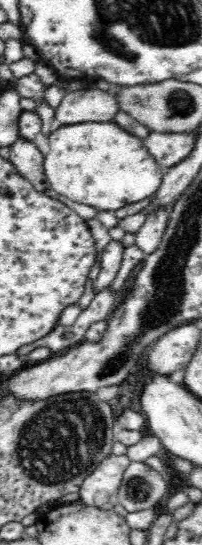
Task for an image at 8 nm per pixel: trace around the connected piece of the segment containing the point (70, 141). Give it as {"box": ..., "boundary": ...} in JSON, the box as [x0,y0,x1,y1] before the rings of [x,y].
{"box":[44,122,163,211],"boundary":[[[85,122],[59,125],[48,136],[49,154],[44,173],[55,192],[98,211],[116,211],[125,204],[139,202],[159,190],[163,167],[137,136],[117,124]]]}

